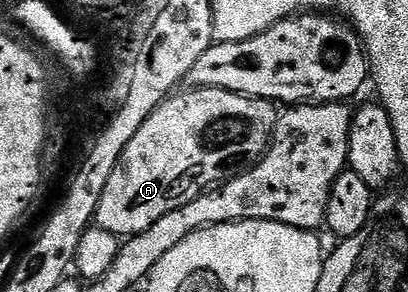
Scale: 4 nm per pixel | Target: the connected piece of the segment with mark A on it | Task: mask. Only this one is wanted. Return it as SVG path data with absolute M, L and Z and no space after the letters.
M187 88L184 94L176 93L160 103L148 119L138 128L137 134L129 140L112 176L97 204L94 225L105 232L120 236L130 236L145 232L165 212L189 204L198 194L218 187L236 172L250 167L267 153L271 138L275 135L277 121L276 103L263 98L247 98L244 94L234 94L217 88Z

